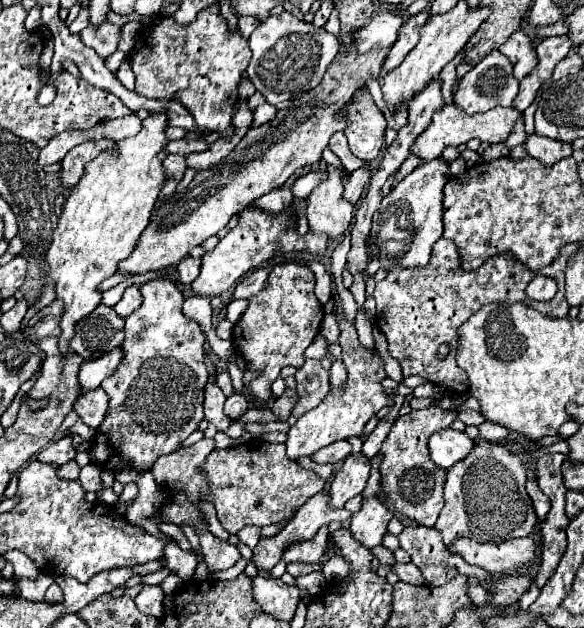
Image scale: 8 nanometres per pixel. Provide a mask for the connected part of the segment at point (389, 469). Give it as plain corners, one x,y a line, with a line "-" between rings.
439,405
421,409
421,411
411,411
409,415
403,415
397,419
391,433
383,441
381,487
383,487
389,503
393,505
393,509
399,515
415,521
417,525
433,527
445,505
443,503
445,469
435,467
435,463
431,461
429,451
427,451
427,441
429,441
429,435
433,435
435,431
449,427
455,421
455,417
457,417
455,413
449,413
449,411
441,409

